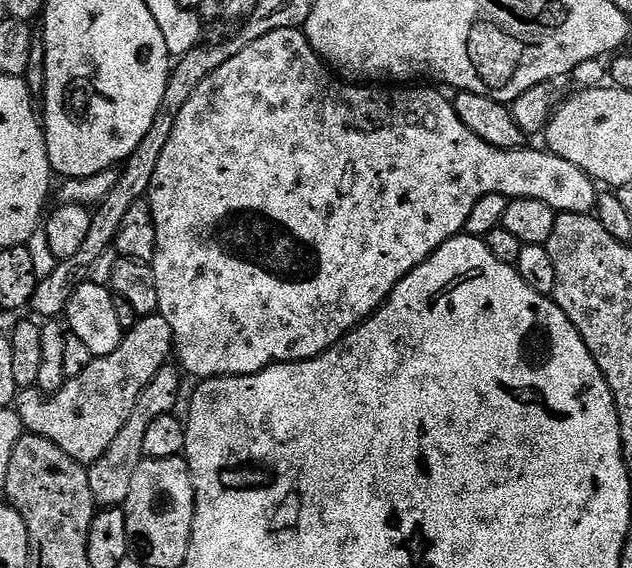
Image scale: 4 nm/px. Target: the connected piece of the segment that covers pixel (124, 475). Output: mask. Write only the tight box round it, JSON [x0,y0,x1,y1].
[87,366,181,509]

